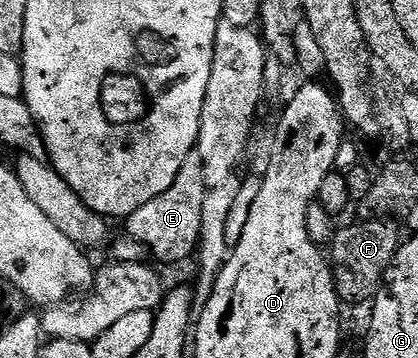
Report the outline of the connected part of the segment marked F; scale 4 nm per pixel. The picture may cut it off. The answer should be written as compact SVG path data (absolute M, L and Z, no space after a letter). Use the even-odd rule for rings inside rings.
M367 219L365 221L354 221L351 227L339 226L335 230L332 270L334 288L343 304L369 304L378 294L378 290L382 288L386 271L392 265L400 246L398 227L399 224L392 219Z

